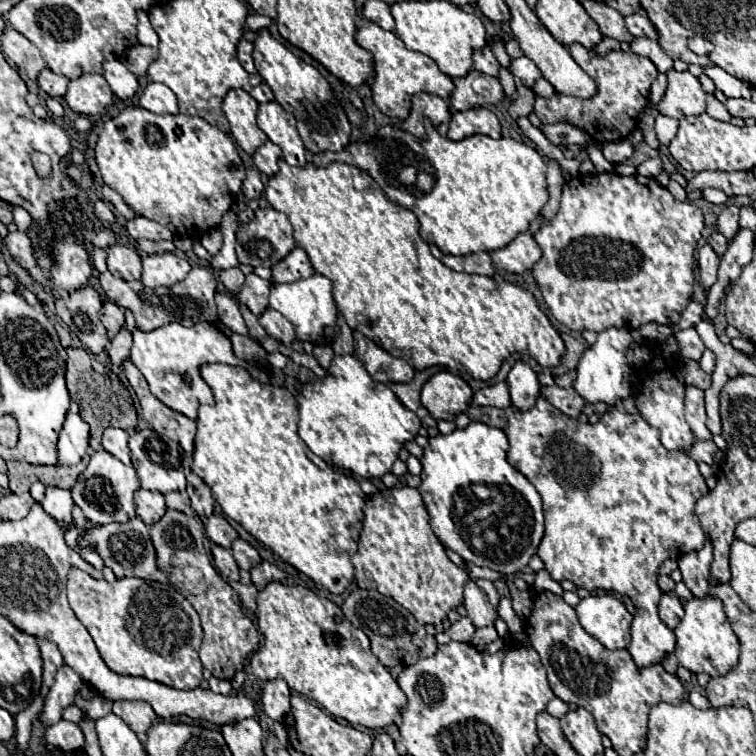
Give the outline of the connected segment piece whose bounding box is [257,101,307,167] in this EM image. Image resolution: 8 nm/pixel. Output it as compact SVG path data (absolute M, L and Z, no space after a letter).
M277 101L259 105L257 125L275 145L281 147L283 159L289 165L295 165L295 167L307 165L305 145L297 133L295 117L291 113L287 113Z

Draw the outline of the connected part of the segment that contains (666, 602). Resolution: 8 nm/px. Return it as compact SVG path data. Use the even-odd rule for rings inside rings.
M663 595L659 601L659 617L669 629L675 629L683 617L683 607L677 607L675 599L671 595Z

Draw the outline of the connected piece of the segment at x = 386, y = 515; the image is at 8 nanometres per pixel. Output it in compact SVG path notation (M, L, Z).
M409 485L367 497L359 549L351 557L351 563L361 589L377 589L385 597L393 597L423 625L439 625L451 609L463 605L463 587L469 575L445 555L443 545L429 525L429 513L419 491Z

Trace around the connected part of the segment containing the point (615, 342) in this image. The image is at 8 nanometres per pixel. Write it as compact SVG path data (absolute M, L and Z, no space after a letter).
M605 329L597 335L597 341L583 353L577 365L577 379L573 387L585 401L605 401L613 405L617 399L625 399L631 393L631 367L625 357L631 341L633 337L627 329Z

